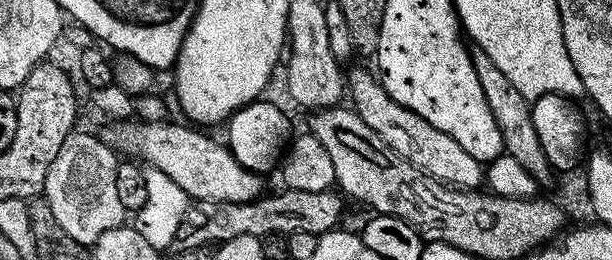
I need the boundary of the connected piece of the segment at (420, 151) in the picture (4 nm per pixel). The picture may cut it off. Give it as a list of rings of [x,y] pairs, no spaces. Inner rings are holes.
[[[365,69],[348,70],[347,73],[347,97],[351,102],[353,112],[391,147],[407,163],[411,163],[419,171],[423,171],[431,179],[442,181],[445,185],[452,185],[454,189],[480,190],[487,181],[486,166],[479,159],[475,159],[468,151],[463,151],[447,131],[439,131],[427,123],[415,111],[395,103],[391,95],[387,95],[385,88],[381,86],[380,80],[373,77]]]

